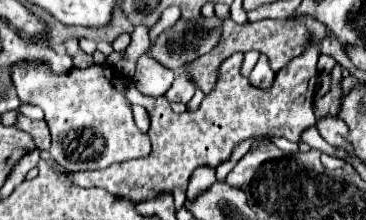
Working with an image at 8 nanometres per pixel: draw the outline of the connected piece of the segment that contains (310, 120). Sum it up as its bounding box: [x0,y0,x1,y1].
[66,16,326,204]

